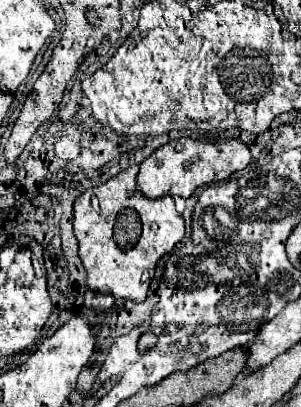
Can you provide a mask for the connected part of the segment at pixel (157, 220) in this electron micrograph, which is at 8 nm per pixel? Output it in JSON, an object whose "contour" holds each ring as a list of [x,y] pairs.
{"contour":[[[128,167],[100,187],[86,189],[74,203],[74,233],[80,245],[80,259],[88,273],[88,289],[98,293],[112,293],[112,297],[144,301],[154,267],[158,259],[168,253],[184,237],[184,219],[176,213],[170,195],[160,199],[146,199],[136,185],[138,167]]]}

